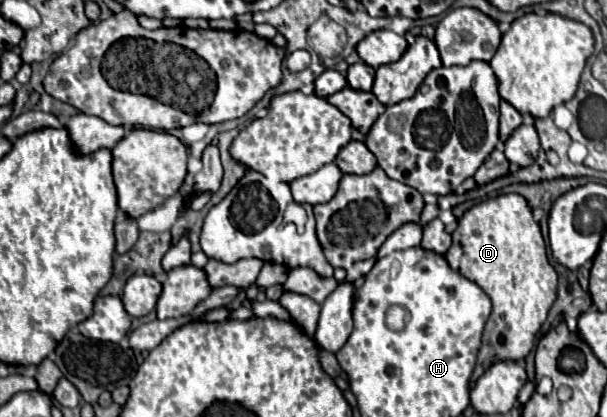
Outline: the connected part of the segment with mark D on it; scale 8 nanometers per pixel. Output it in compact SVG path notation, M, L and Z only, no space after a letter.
M507 193L507 195L499 195L491 201L483 201L471 207L459 219L459 227L453 233L453 245L447 251L445 259L451 269L461 273L469 281L477 283L493 301L493 311L483 331L483 345L477 357L475 375L483 375L495 361L525 359L529 351L533 349L535 335L541 329L543 321L547 319L547 313L557 297L557 281L559 281L555 269L551 267L547 259L547 247L541 237L541 229L535 223L533 213L529 211L529 205L525 203L525 199L521 199L521 195L517 193Z

